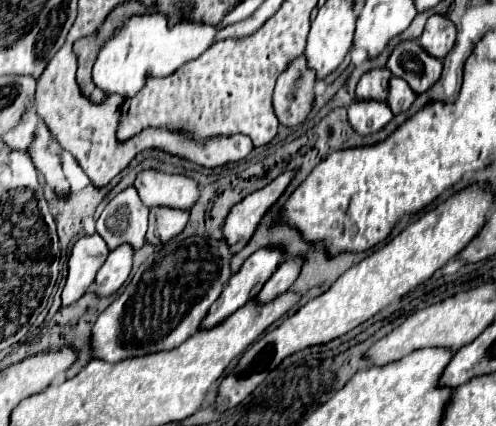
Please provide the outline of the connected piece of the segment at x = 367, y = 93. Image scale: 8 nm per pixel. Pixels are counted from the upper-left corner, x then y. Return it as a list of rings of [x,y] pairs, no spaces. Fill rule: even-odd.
[[[387,67],[367,71],[357,85],[357,99],[387,99],[391,71]]]

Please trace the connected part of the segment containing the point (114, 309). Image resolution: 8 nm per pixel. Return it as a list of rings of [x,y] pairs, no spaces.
[[[193,235],[183,241],[169,241],[155,249],[155,253],[137,269],[131,283],[125,291],[99,315],[97,323],[93,325],[91,339],[93,339],[93,357],[107,359],[111,363],[119,359],[129,359],[135,355],[147,355],[149,351],[163,351],[177,347],[187,337],[191,337],[201,321],[205,319],[209,307],[217,301],[223,287],[231,277],[231,251],[223,237],[201,237]]]

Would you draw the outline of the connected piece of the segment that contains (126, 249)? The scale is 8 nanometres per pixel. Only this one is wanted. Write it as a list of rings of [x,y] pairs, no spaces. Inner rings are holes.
[[[123,243],[117,249],[113,249],[107,261],[103,263],[103,267],[99,269],[91,291],[103,297],[113,295],[127,281],[133,267],[133,257],[135,257],[135,249],[129,243]]]

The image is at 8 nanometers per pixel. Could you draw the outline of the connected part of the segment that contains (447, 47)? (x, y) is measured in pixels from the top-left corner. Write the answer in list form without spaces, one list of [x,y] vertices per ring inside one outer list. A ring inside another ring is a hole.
[[[433,13],[427,19],[425,31],[421,35],[421,43],[423,43],[423,49],[429,55],[435,55],[435,57],[443,59],[451,51],[451,47],[455,43],[455,37],[457,37],[455,23],[447,15]]]

